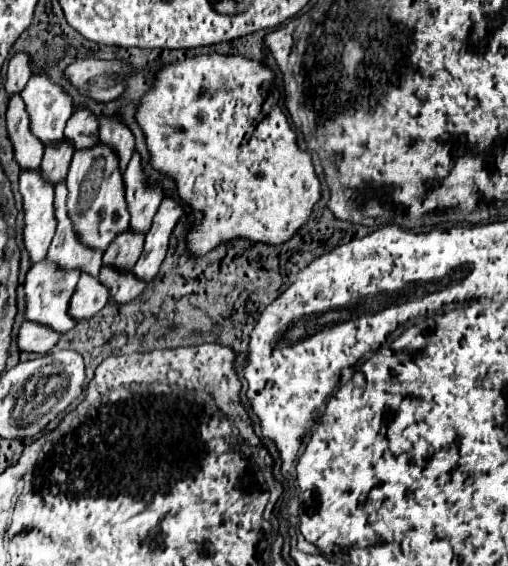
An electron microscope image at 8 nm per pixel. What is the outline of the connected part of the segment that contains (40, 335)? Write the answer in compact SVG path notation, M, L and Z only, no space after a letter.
M23 322L17 334L17 348L19 352L35 352L35 354L47 354L53 350L53 346L59 342L61 334L39 326L35 322Z

